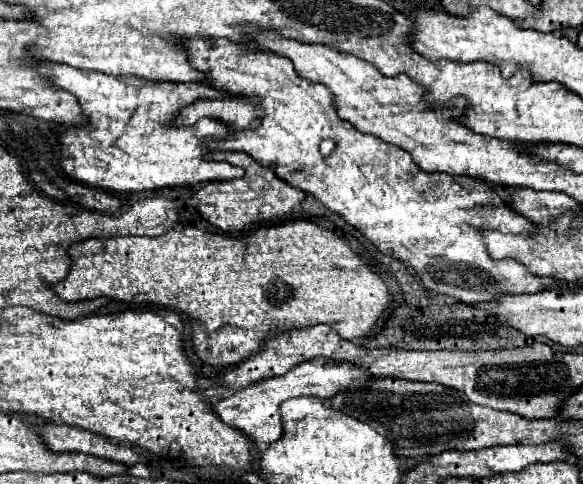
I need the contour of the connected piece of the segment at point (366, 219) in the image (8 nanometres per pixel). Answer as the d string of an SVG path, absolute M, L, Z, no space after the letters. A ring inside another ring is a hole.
M191 38L187 40L187 50L189 62L209 76L209 86L225 90L229 94L259 96L261 102L259 106L253 106L251 102L235 100L197 100L181 110L179 118L175 120L177 126L195 124L203 116L213 116L235 126L233 136L221 142L211 142L209 146L213 146L215 150L239 150L253 156L257 162L263 162L263 166L273 166L279 178L285 178L285 182L303 190L305 194L313 194L323 206L341 214L349 226L359 228L365 238L375 244L383 254L391 254L411 266L427 288L485 310L495 308L503 294L537 294L547 288L557 288L559 280L555 278L535 276L515 260L491 260L491 256L487 254L483 242L485 230L523 234L535 228L533 222L529 222L521 214L515 214L487 182L469 176L427 174L419 170L419 166L405 150L391 146L379 138L373 138L371 134L363 134L351 122L339 118L335 106L331 106L331 92L323 84L313 84L299 76L291 62L279 54L263 52L257 48L245 50L239 44L233 44L223 38ZM259 116L263 118L261 126L255 130L247 130L247 126ZM325 138L331 138L337 144L335 152L331 152L329 156L321 156L319 152L319 142Z

